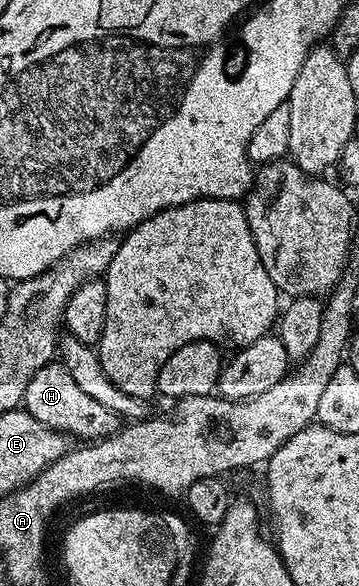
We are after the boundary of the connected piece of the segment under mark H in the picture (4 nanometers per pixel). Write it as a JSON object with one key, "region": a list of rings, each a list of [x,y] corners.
{"region":[[[52,363],[41,367],[29,381],[29,387],[25,387],[22,408],[26,409],[33,419],[45,423],[45,427],[55,429],[58,433],[68,438],[80,437],[83,443],[94,443],[111,437],[119,432],[121,418],[109,407],[97,403],[86,391],[81,391],[77,383],[73,383],[73,375],[69,375],[67,368],[62,363]]]}

